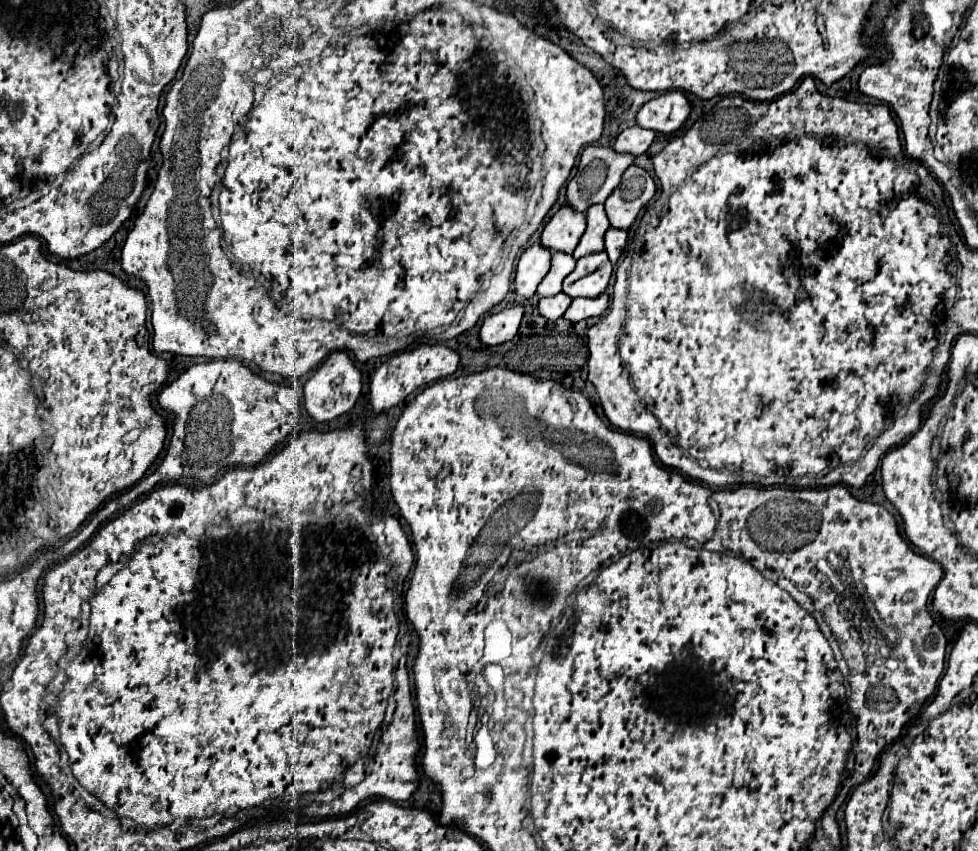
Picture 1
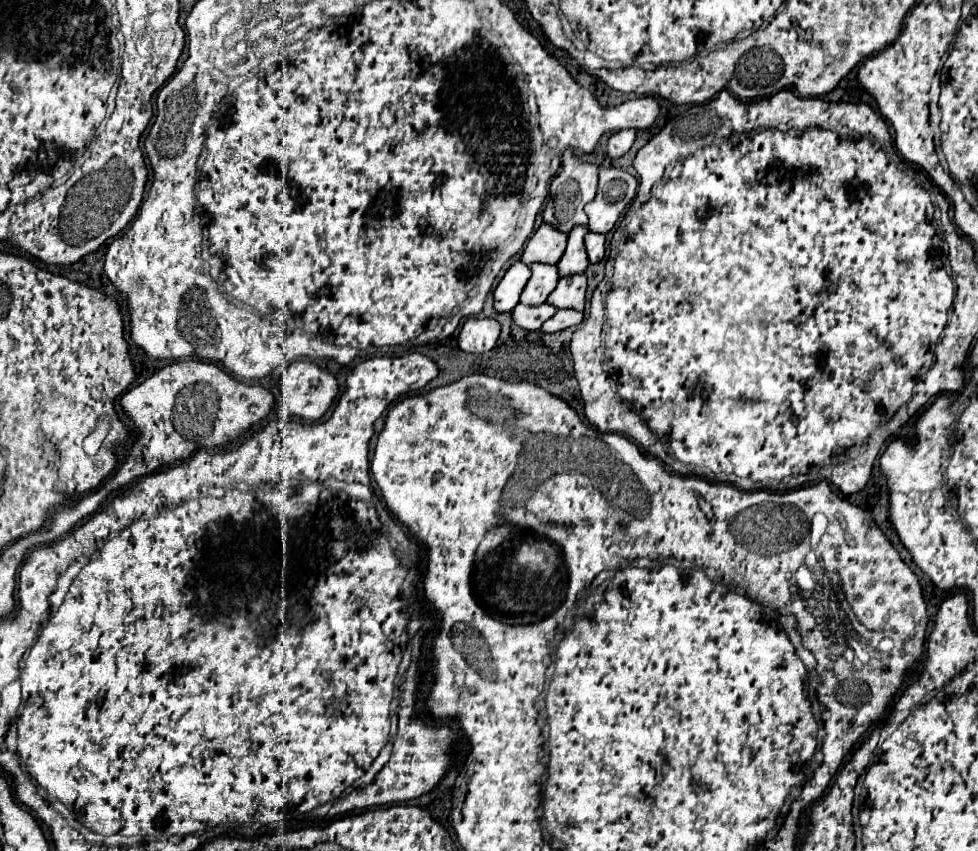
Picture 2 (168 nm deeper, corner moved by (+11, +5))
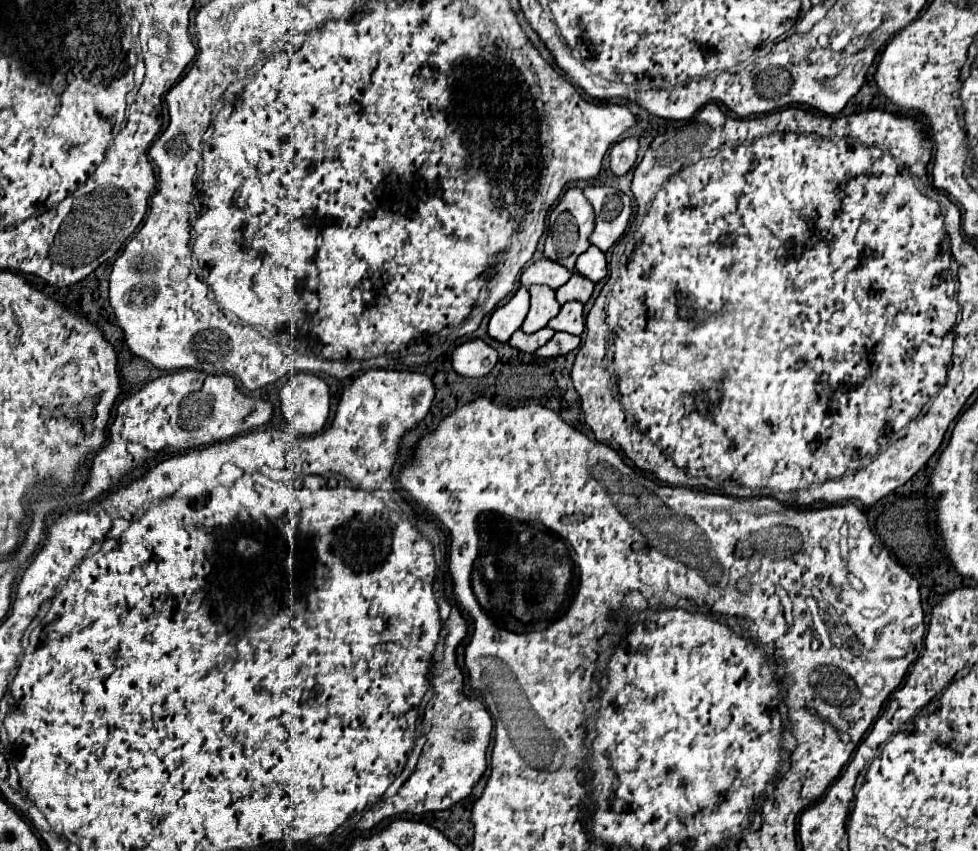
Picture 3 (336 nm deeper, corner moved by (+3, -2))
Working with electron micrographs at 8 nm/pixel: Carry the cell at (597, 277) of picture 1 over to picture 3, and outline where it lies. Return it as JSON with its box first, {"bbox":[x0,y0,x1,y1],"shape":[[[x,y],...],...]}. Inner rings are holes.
{"bbox":[549,303,585,335],"shape":[[[565,303],[559,315],[549,321],[549,329],[571,333],[571,335],[581,335],[583,327],[585,325],[583,325],[583,305],[581,303]]]}

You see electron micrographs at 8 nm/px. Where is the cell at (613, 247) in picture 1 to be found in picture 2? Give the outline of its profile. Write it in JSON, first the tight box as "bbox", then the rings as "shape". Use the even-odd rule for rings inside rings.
{"bbox":[585,232,605,264],"shape":[[[589,232],[585,236],[585,248],[587,248],[591,264],[601,262],[603,256],[605,256],[605,236],[597,234],[597,232]]]}

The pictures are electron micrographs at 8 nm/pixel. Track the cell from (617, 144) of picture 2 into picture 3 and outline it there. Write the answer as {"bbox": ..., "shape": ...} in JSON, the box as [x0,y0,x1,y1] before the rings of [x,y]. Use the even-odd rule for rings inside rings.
{"bbox":[609,137,639,177],"shape":[[[635,137],[623,139],[623,141],[613,145],[613,149],[609,153],[609,165],[611,165],[613,175],[621,177],[621,175],[625,175],[635,165],[637,147],[639,147],[639,143],[637,143]]]}

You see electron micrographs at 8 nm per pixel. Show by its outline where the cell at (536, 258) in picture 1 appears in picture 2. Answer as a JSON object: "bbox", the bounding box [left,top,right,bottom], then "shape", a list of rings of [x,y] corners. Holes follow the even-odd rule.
{"bbox":[493,260,531,312],"shape":[[[521,260],[513,262],[493,292],[495,310],[499,312],[513,310],[519,302],[519,294],[523,292],[529,276],[531,276],[531,268],[527,264],[523,264]]]}

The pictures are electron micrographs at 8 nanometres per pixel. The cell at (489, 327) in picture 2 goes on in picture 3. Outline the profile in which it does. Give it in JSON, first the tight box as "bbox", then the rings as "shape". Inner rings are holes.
{"bbox":[453,339,497,377],"shape":[[[481,339],[461,343],[453,355],[453,371],[461,377],[485,377],[497,363],[497,351]]]}

